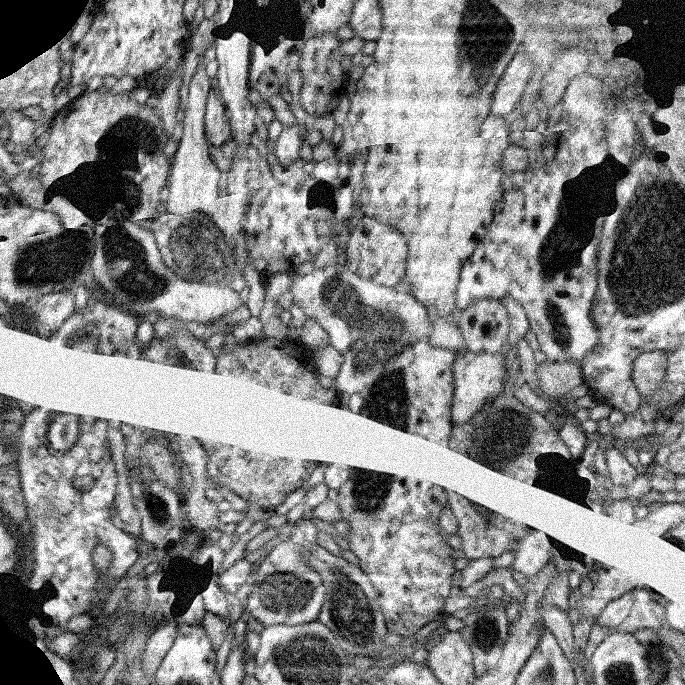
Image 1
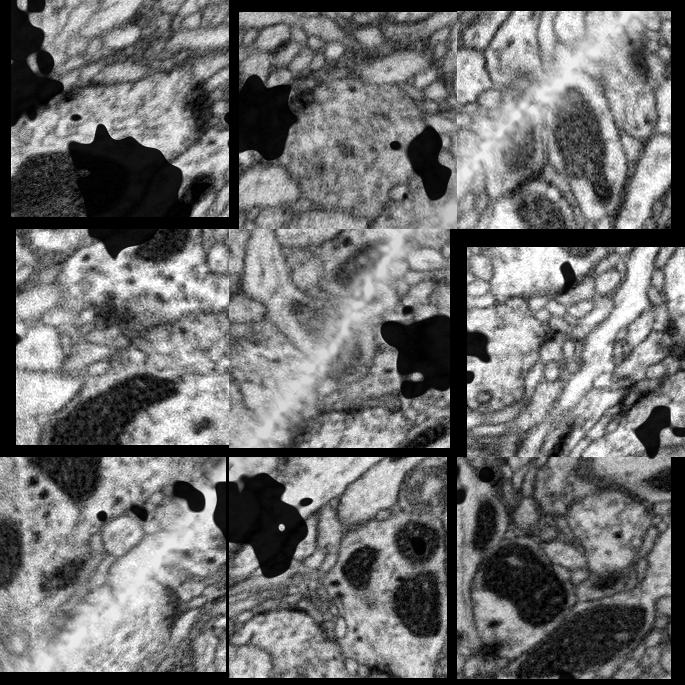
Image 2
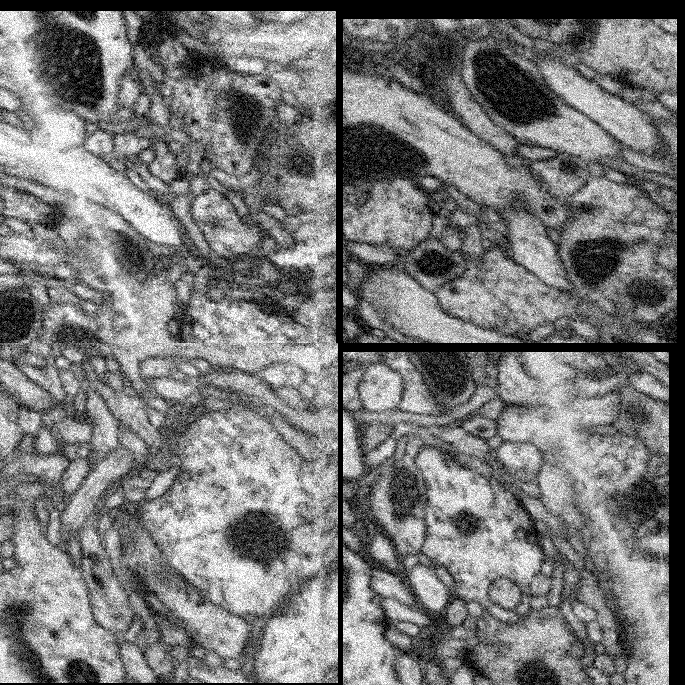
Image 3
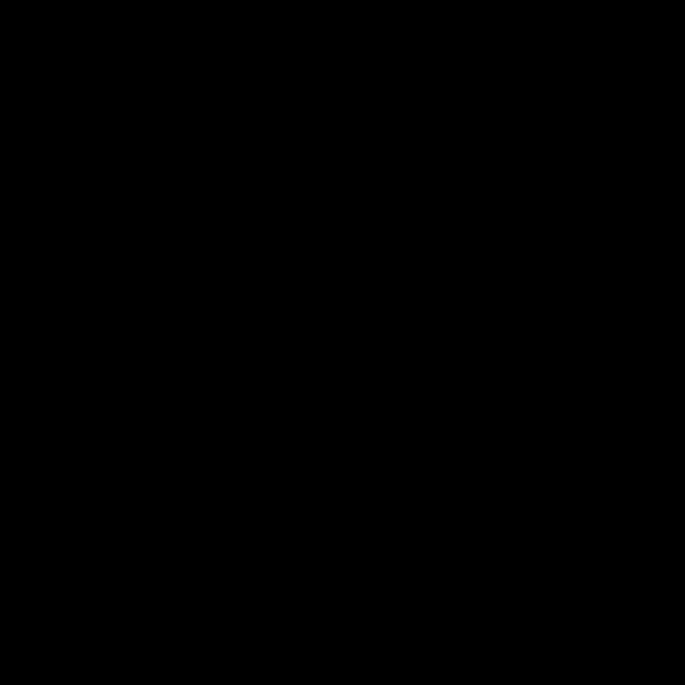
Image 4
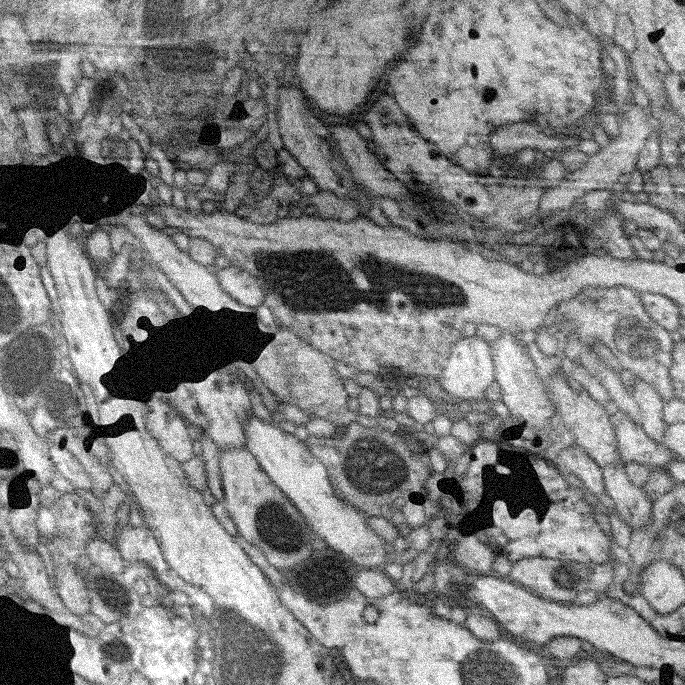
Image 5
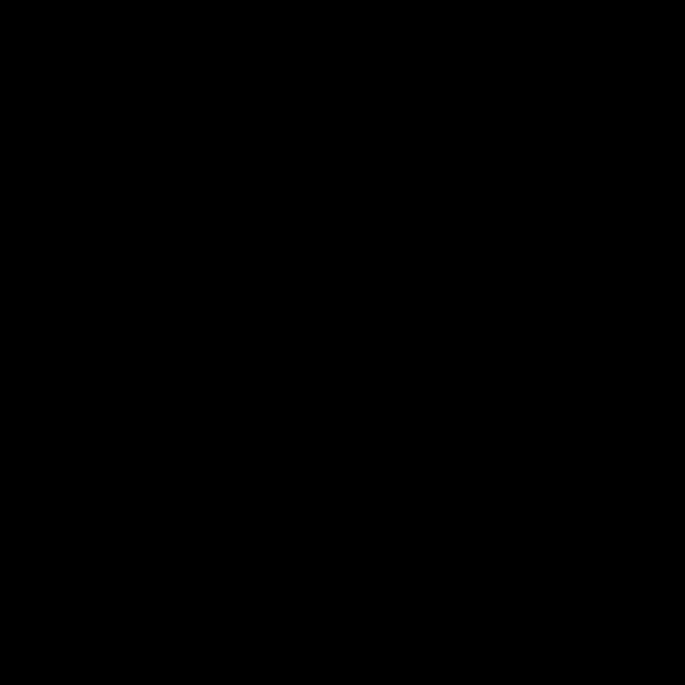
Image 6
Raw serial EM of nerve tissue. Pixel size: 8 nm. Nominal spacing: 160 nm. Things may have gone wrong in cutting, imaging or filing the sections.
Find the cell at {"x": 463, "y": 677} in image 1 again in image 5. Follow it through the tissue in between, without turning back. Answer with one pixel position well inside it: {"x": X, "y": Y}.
{"x": 592, "y": 430}

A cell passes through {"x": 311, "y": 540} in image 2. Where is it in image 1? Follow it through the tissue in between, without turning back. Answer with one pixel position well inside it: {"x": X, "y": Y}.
{"x": 216, "y": 125}

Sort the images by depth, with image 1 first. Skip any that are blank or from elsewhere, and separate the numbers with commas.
1, 2, 3, 5

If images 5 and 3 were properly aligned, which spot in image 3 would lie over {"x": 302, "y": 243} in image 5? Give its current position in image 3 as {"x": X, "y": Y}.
{"x": 99, "y": 48}

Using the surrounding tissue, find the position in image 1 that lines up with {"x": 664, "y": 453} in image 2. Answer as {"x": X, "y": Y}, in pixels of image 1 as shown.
{"x": 56, "y": 530}

